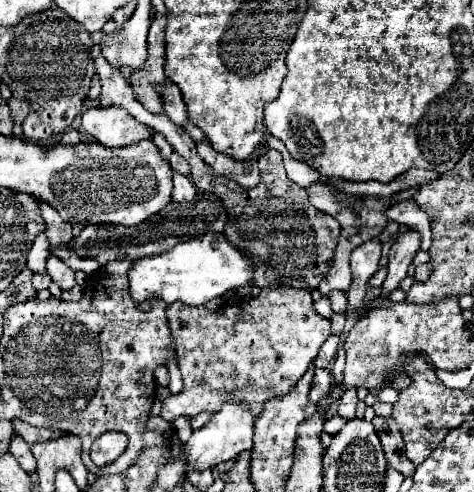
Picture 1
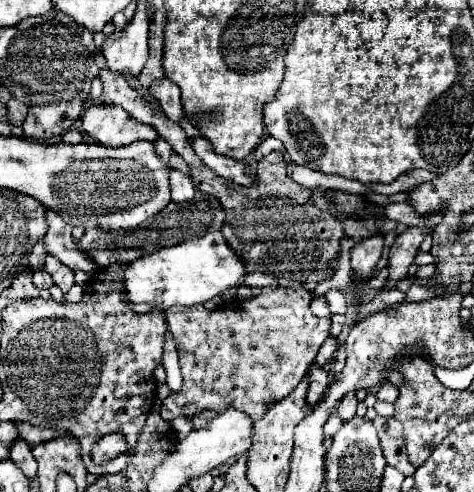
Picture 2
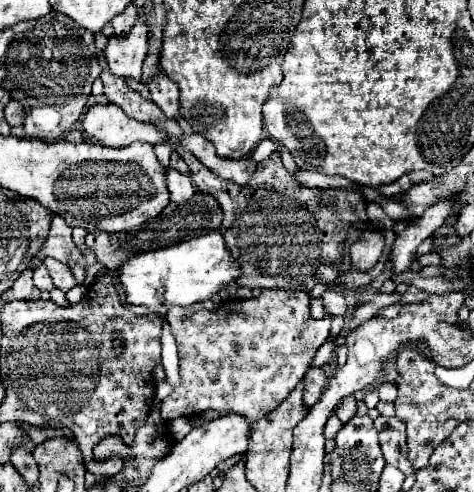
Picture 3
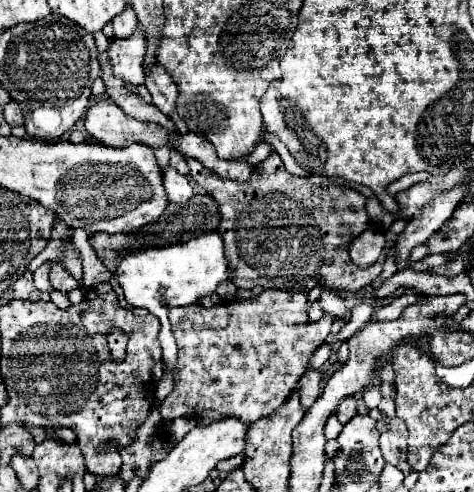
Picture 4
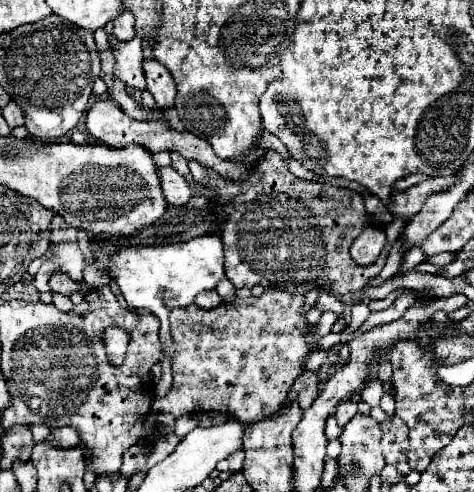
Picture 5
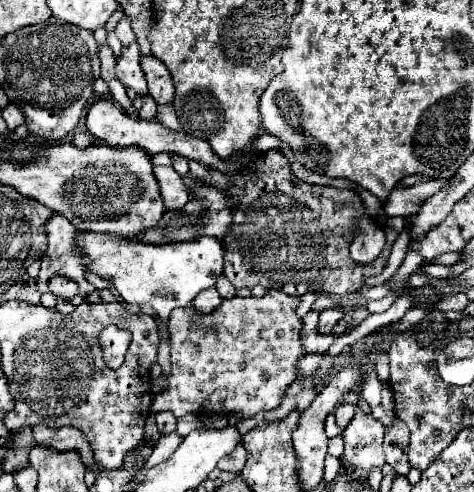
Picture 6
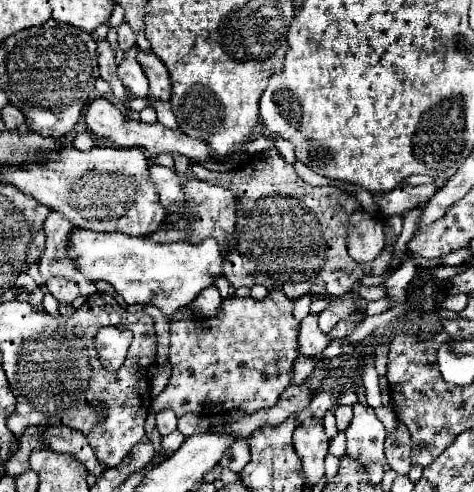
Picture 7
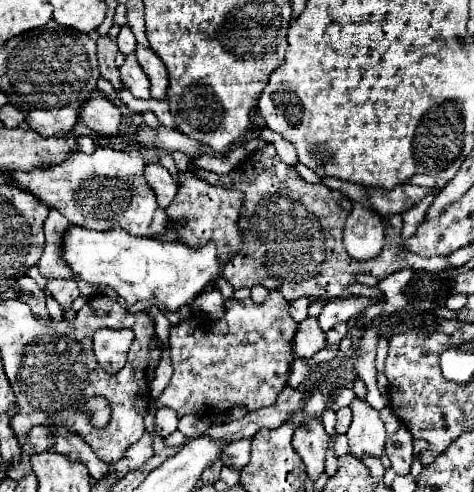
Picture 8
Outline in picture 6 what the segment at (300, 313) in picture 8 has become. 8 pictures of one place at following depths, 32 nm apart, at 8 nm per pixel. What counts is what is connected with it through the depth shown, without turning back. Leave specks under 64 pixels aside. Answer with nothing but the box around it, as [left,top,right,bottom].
[296,292,316,318]

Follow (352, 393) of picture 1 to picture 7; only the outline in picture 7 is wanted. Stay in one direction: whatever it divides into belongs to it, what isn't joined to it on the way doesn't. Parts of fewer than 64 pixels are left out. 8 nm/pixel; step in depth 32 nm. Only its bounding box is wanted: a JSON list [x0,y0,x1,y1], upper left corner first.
[334,406,352,432]

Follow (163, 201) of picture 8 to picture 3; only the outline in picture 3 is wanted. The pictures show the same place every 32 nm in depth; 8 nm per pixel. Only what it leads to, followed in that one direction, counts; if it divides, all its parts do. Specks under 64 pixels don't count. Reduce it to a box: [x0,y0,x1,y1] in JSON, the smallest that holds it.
[166,168,194,204]

